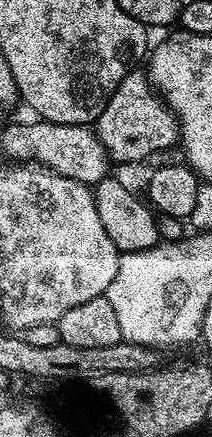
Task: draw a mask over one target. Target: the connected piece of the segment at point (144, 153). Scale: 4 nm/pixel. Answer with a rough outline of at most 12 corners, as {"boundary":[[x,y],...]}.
{"boundary":[[129,70],[94,130],[113,164],[178,143],[174,113]]}

